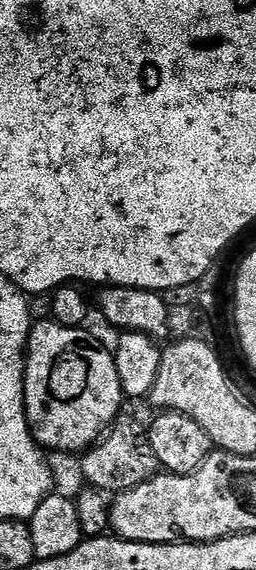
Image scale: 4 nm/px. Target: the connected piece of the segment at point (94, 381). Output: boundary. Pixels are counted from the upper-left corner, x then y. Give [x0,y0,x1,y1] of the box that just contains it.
[26,321,124,455]

